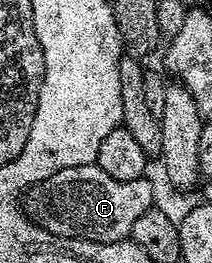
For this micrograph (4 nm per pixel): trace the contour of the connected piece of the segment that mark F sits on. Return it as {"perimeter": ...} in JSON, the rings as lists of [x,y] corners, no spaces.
{"perimeter":[[[97,164],[90,165],[60,165],[56,174],[51,174],[30,187],[31,210],[29,206],[29,217],[31,221],[37,223],[41,228],[45,228],[50,234],[56,234],[62,238],[80,238],[90,242],[106,242],[108,244],[130,239],[133,224],[137,224],[137,219],[140,216],[145,216],[145,212],[156,205],[154,184],[147,176],[128,182],[118,182]]]}

